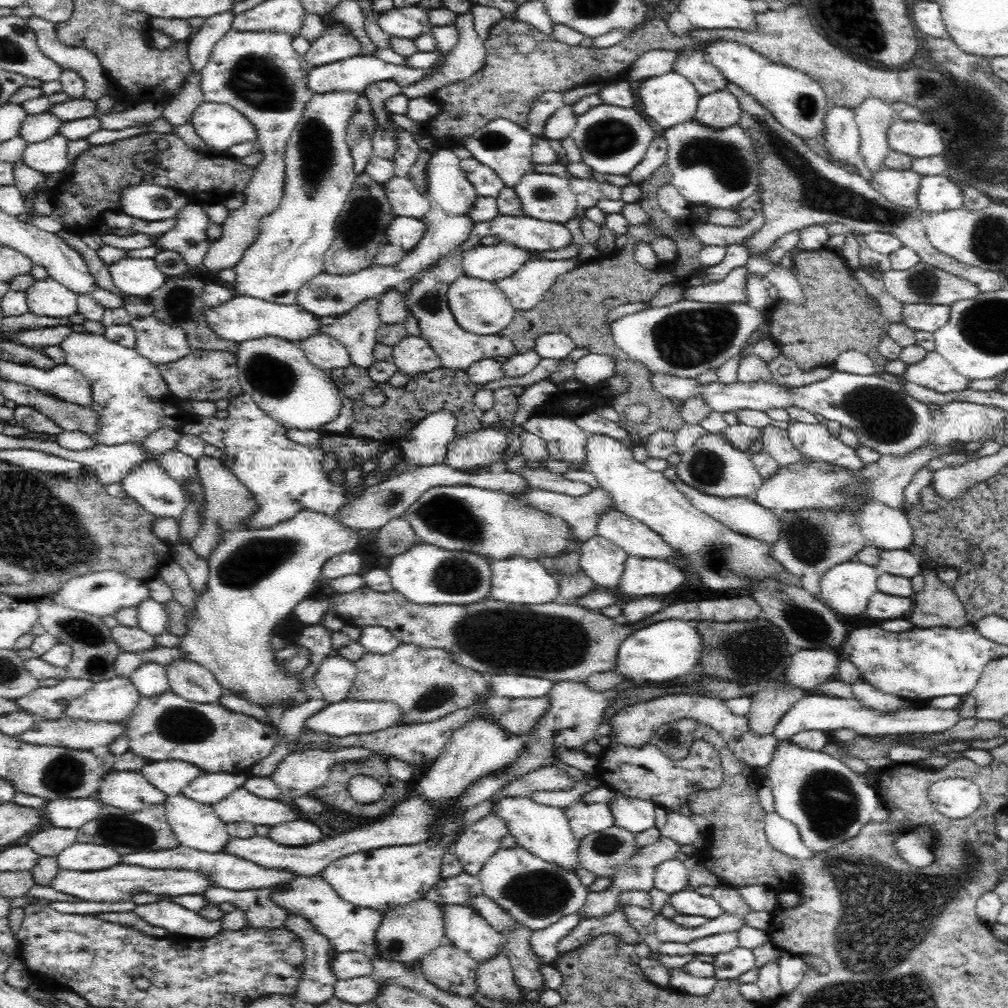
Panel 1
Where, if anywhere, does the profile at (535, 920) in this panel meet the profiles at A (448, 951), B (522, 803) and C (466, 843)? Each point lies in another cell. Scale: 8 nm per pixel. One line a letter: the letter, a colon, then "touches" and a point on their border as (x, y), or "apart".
A: apart
B: touches (543, 859)
C: touches (487, 859)

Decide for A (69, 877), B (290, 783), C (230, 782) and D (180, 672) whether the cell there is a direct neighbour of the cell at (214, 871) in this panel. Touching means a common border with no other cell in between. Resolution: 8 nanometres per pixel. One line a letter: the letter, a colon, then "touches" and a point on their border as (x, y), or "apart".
A: touches (169, 869)
B: apart
C: apart
D: apart

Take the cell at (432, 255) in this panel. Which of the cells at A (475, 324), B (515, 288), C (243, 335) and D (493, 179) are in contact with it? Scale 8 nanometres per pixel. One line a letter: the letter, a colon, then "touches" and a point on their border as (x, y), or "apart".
A: apart
B: apart
C: touches (307, 310)
D: touches (468, 179)

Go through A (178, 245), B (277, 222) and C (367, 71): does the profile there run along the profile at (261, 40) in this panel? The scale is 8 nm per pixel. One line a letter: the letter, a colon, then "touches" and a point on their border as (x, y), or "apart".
A: touches (205, 253)
B: touches (283, 183)
C: touches (307, 82)

